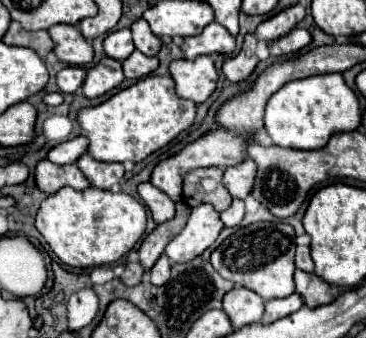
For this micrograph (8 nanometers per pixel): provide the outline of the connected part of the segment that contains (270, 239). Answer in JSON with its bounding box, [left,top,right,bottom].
[211,223,295,301]

